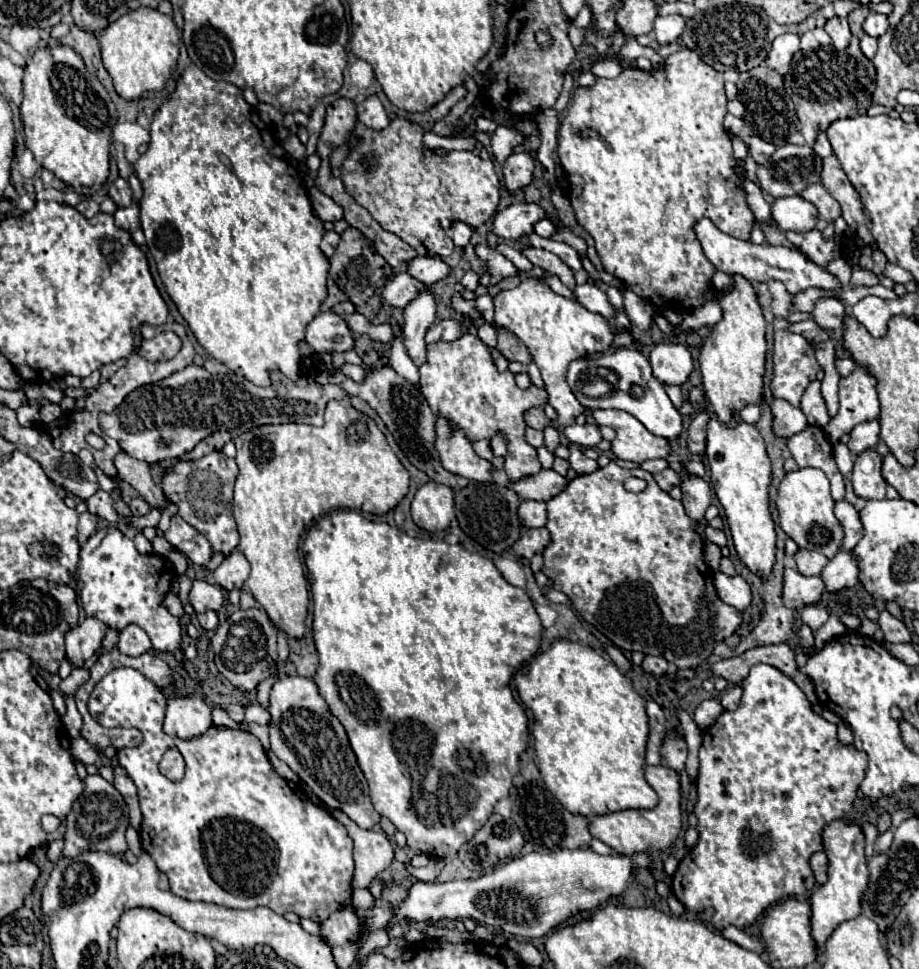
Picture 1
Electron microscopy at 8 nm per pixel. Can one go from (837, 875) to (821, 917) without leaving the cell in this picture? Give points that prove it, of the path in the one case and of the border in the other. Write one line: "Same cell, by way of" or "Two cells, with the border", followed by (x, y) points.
Same cell, by way of (835, 903)

